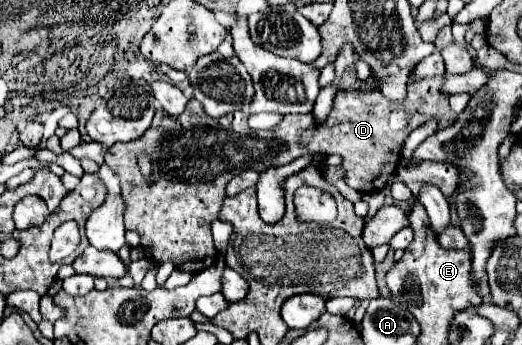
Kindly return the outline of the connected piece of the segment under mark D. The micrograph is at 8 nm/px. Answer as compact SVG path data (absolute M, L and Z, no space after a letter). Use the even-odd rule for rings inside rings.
M441 76L409 82L405 102L389 102L379 90L341 90L333 102L331 114L321 124L315 122L311 112L287 114L275 128L261 130L261 132L247 132L247 134L233 130L233 124L241 124L241 116L243 116L243 124L247 124L247 116L243 112L227 114L225 118L211 118L203 112L203 106L197 100L189 100L185 112L179 116L171 116L171 114L165 114L165 110L157 110L151 128L141 138L131 140L131 142L117 142L105 154L105 164L121 180L121 190L123 190L121 194L125 200L125 228L135 230L141 236L141 246L153 246L155 262L173 260L175 268L179 270L201 272L209 266L209 258L213 262L217 254L209 224L217 218L223 198L225 198L225 186L233 178L235 172L243 172L247 168L263 172L271 166L285 166L305 154L323 154L323 156L339 154L343 158L341 168L345 170L345 184L349 184L351 188L359 192L381 190L387 184L387 178L397 168L401 142L407 138L407 134L413 128L421 126L433 116L439 118L441 122L439 128L449 126L457 118L457 114L449 114L447 96L437 94L437 86L441 86ZM143 154L147 154L153 160L155 182L149 182L147 178L143 178L139 170L137 158Z

